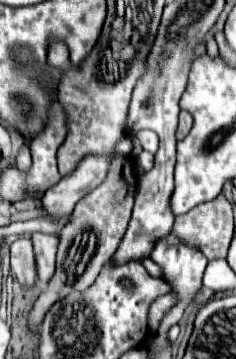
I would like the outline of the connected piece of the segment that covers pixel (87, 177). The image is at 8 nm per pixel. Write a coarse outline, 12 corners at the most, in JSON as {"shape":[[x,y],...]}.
{"shape":[[86,156],[42,196],[46,216],[64,218],[104,180],[108,158]]}

